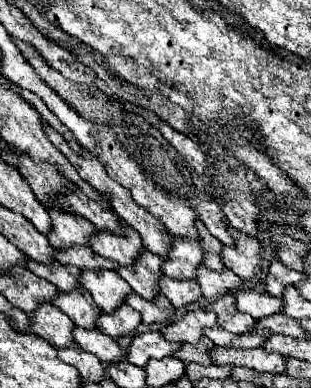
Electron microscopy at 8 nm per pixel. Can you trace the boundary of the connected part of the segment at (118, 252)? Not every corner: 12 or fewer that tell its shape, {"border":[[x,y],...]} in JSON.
{"border":[[128,224],[124,236],[96,232],[92,250],[120,266],[134,264],[142,238]]}

